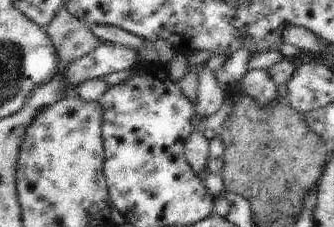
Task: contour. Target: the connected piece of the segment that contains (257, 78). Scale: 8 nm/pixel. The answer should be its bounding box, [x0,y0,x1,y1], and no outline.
[239,66,279,106]

